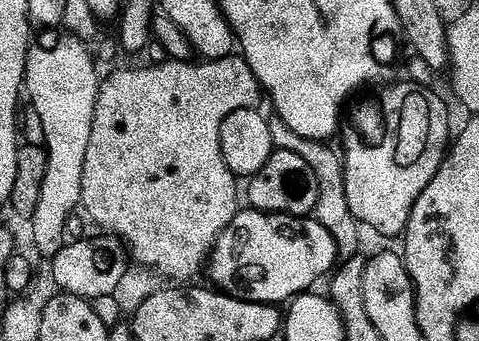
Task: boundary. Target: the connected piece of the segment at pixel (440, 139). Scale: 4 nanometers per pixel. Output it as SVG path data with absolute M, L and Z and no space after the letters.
M399 82L396 86L390 86L388 85L386 87L388 90L383 94L383 106L379 102L363 102L356 108L355 115L351 118L352 124L355 125L355 130L344 129L341 134L341 139L343 138L341 157L343 160L343 175L345 176L345 196L349 196L349 208L353 212L353 216L366 229L368 226L369 229L376 230L377 233L384 234L387 238L397 237L396 239L398 239L407 229L409 216L413 212L413 204L417 204L421 192L425 192L425 188L429 188L433 176L437 176L437 172L441 168L444 158L447 156L449 143L453 138L453 130L451 134L451 114L447 111L446 104L433 91L426 90L425 87L418 86L415 82Z

